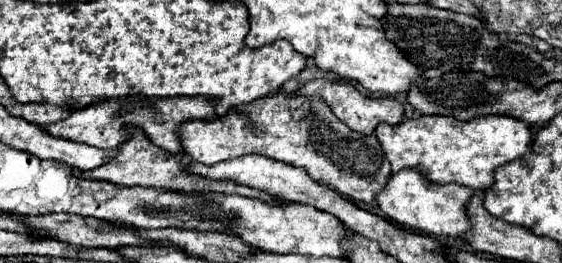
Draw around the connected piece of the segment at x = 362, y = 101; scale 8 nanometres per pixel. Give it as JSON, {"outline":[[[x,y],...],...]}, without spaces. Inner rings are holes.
{"outline":[[[316,79],[316,81],[310,81],[304,87],[300,87],[296,93],[298,93],[298,97],[318,97],[318,99],[322,99],[342,123],[346,123],[352,131],[366,133],[366,135],[374,133],[378,123],[388,123],[388,125],[400,123],[402,113],[404,113],[402,103],[398,103],[396,99],[392,99],[392,97],[384,97],[384,99],[364,97],[350,83],[334,83],[334,81],[328,81],[328,79]]]}

